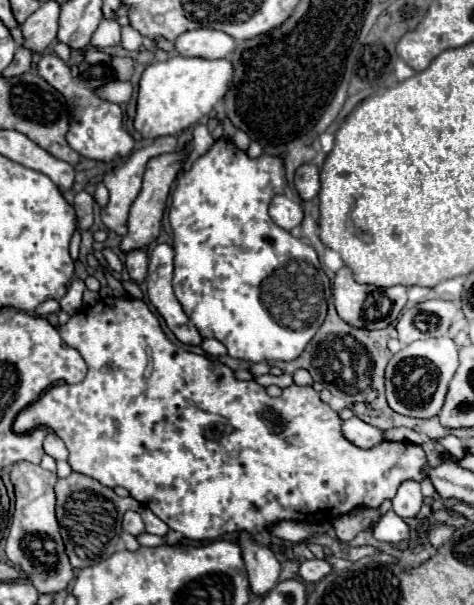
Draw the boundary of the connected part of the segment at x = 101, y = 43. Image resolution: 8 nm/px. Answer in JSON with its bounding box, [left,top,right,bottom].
[92,19,120,49]

